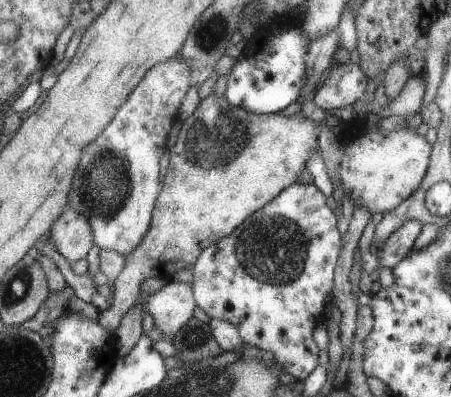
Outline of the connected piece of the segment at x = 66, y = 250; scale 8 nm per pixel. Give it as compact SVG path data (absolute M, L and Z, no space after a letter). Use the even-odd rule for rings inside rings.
M70 207L66 208L60 220L56 220L56 228L52 228L49 238L70 266L86 259L94 245L88 220L73 212Z

